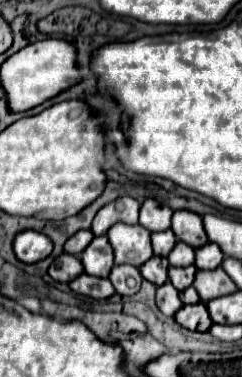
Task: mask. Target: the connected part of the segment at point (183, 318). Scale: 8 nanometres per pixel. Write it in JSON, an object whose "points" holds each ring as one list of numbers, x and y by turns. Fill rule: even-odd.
{"points":[[197,302,193,306,183,306,179,310,179,314,175,316,175,320,187,328,187,330,195,330,195,332,207,332,213,324,213,320,209,318,207,306,203,302]]}

